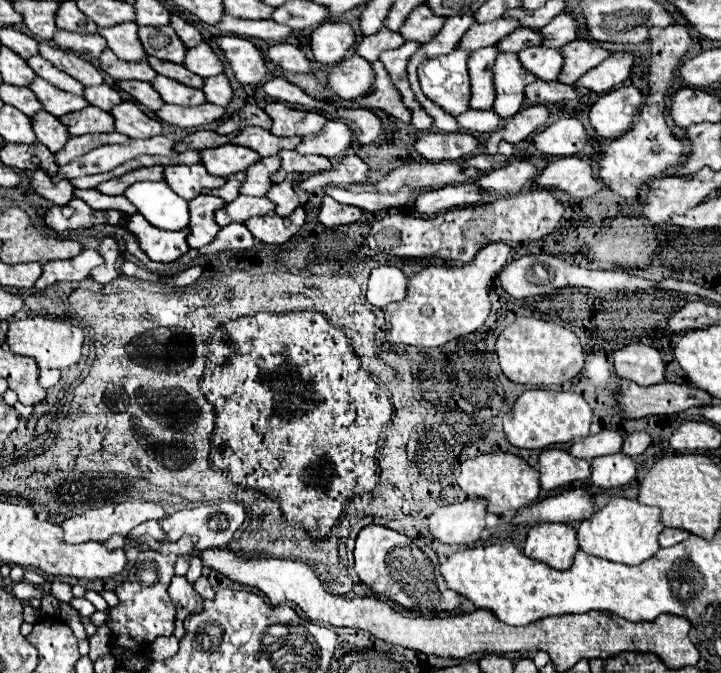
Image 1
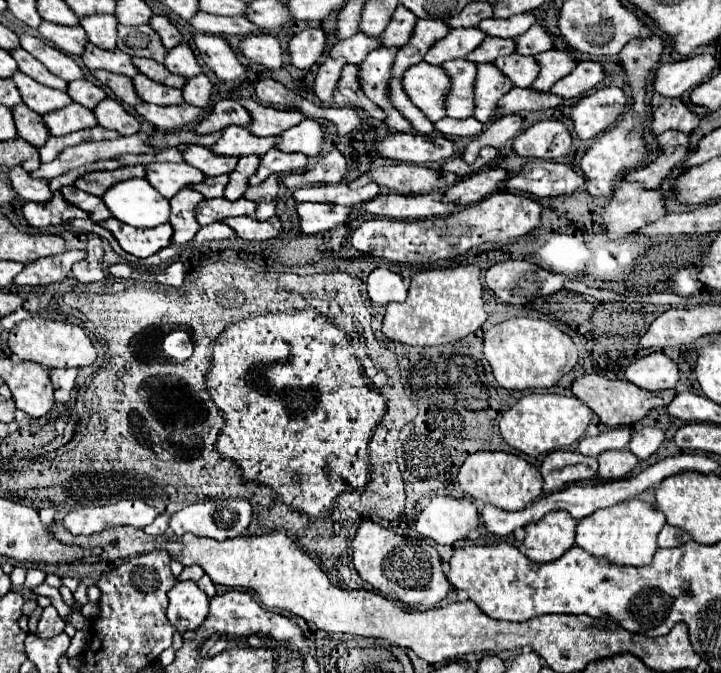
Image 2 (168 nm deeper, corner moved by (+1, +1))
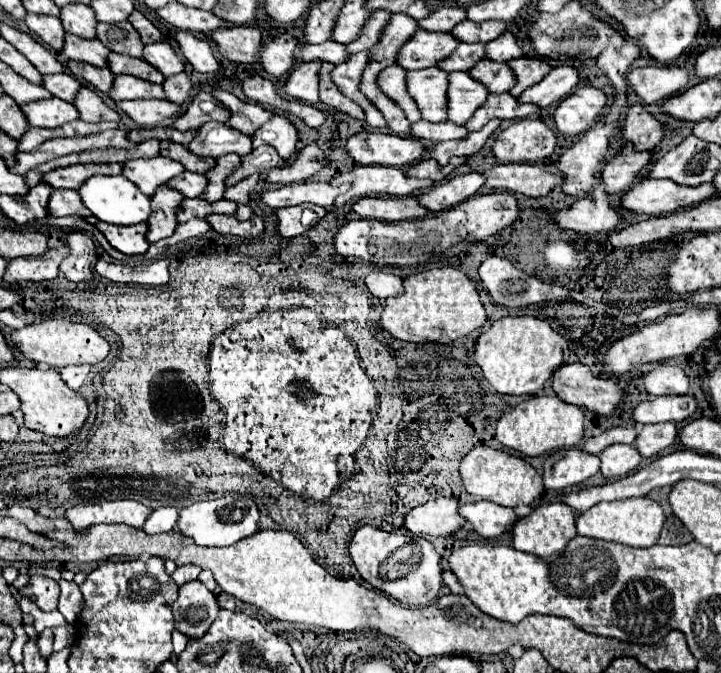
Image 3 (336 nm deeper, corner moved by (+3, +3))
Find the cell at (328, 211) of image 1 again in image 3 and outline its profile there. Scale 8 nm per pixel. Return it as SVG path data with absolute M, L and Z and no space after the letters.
M297 205L297 207L287 207L287 209L279 209L275 211L275 223L277 223L277 233L281 237L297 237L301 233L307 231L305 225L301 225L301 213L303 213L303 207Z

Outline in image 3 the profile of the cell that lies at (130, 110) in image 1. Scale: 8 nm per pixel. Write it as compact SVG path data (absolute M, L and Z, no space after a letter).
M81 87L73 99L75 109L79 111L79 119L81 121L89 121L89 123L99 123L99 121L119 121L117 111L109 109L103 99L89 87Z

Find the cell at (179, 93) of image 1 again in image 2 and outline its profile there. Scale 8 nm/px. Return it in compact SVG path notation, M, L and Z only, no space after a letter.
M143 73L133 77L133 85L145 103L155 103L155 105L181 105L181 103L185 103L185 99L181 97L181 89L157 83L157 81L145 77Z

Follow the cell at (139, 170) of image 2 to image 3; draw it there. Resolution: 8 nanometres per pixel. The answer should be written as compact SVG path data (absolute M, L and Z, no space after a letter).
M69 165L43 175L43 181L53 189L79 189L79 185L93 175L119 175L121 165Z

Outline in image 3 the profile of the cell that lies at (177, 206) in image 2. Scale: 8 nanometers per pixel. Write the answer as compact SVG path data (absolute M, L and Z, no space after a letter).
M159 187L151 195L151 217L147 219L147 241L157 243L163 237L171 237L177 227L177 207L183 201L183 195L169 187Z

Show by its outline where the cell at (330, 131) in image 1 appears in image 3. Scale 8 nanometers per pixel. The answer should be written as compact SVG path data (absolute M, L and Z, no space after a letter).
M273 115L271 121L267 121L267 125L263 125L251 135L251 139L253 139L253 147L271 145L285 161L289 161L289 157L295 153L299 143L297 129L289 123L289 119L281 115Z

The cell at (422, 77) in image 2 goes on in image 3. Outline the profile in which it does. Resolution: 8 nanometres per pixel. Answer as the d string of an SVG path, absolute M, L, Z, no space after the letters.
M389 65L387 69L383 69L379 73L377 85L387 97L391 97L391 101L395 101L403 109L405 117L413 123L413 121L421 119L421 113L405 89L405 73L407 71L401 69L399 65Z

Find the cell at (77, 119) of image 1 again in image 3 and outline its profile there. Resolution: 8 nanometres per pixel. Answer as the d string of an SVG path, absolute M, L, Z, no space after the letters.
M49 97L43 101L31 101L31 103L19 105L19 107L31 127L49 127L51 129L51 127L61 127L63 123L79 119L77 109L71 103L61 101L57 97Z

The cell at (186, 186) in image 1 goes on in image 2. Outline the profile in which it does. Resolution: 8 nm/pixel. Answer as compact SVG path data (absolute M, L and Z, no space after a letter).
M149 163L145 177L163 197L171 199L177 191L201 183L205 175L187 163Z

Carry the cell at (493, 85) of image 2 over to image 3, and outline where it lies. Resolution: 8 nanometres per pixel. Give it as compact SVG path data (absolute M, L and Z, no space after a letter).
M467 71L449 73L447 89L447 121L463 125L479 105L487 99L487 89L481 83L471 79Z

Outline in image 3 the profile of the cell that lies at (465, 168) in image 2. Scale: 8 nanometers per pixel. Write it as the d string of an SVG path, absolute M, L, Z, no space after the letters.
M423 159L419 163L415 163L413 167L407 169L409 177L417 177L417 179L431 179L431 181L441 181L445 179L445 173L441 169L441 165L433 159Z

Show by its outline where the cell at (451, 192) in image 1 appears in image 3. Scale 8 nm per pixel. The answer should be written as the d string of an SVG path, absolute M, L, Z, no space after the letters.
M363 197L357 199L351 209L365 217L365 219L379 219L379 221L405 221L405 219L423 219L429 215L415 197L399 197L399 199L381 199L381 197Z

